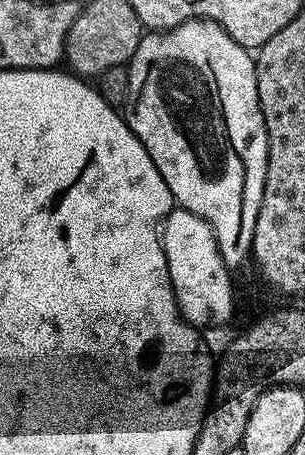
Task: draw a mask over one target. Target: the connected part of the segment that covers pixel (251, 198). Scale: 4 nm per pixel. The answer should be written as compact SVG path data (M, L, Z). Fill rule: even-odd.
M189 20L178 28L154 30L143 35L139 48L131 57L131 85L142 84L132 100L134 113L128 116L130 129L140 138L144 150L156 162L160 178L168 182L179 208L187 208L210 224L222 261L234 270L249 261L254 246L256 218L264 198L266 167L270 143L266 122L258 101L256 60L247 49L236 43L226 31L211 20Z

